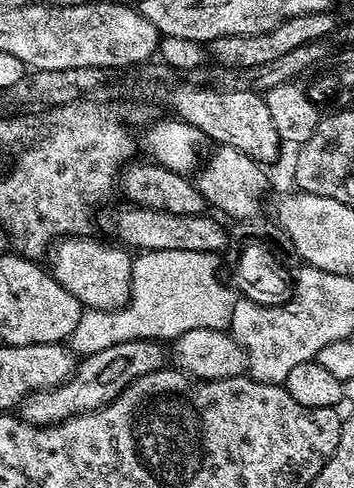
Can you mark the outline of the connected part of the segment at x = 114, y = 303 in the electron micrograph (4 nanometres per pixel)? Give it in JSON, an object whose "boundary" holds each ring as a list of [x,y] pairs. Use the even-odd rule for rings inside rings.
{"boundary":[[[67,236],[59,238],[48,255],[50,275],[64,288],[68,288],[68,292],[72,292],[72,296],[76,296],[76,300],[80,300],[87,310],[118,310],[130,301],[132,254],[129,249],[123,248],[121,245],[113,245],[97,242],[94,236]]]}

